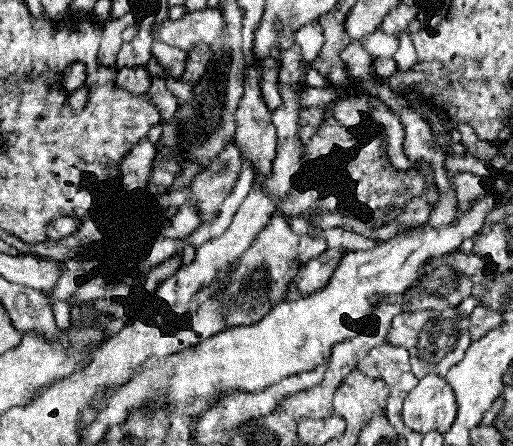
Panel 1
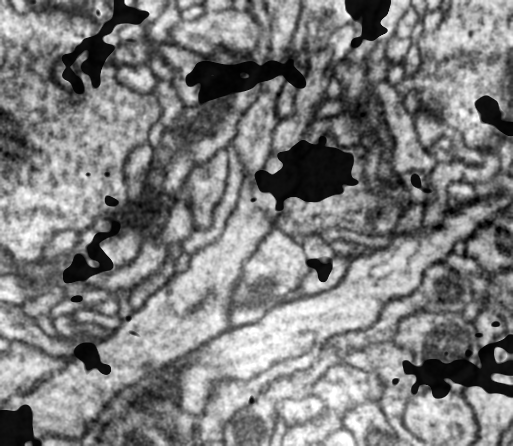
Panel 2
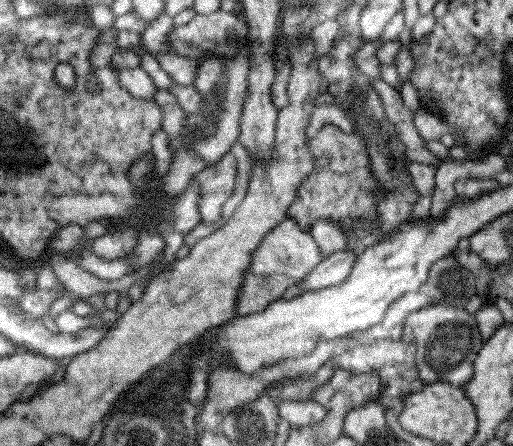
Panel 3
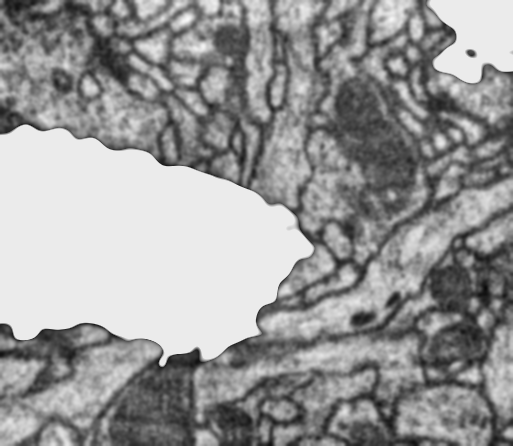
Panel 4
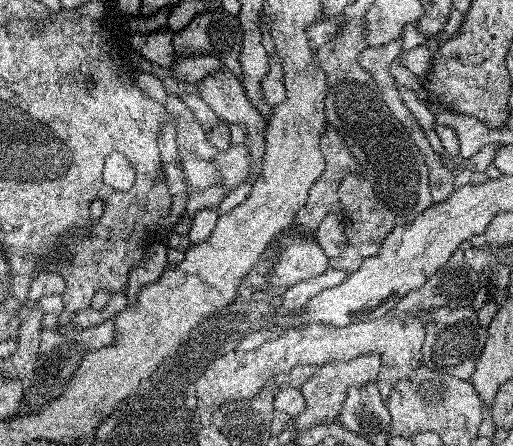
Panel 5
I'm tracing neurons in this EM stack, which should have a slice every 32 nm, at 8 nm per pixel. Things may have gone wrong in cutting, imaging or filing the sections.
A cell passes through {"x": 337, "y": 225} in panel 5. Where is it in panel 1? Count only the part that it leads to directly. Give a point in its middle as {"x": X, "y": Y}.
{"x": 309, "y": 246}

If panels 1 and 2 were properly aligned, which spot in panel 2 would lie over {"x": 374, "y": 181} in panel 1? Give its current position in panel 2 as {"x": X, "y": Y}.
{"x": 363, "y": 197}

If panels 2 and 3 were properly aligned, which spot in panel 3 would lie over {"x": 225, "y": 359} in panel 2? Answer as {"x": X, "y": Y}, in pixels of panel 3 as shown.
{"x": 227, "y": 351}

